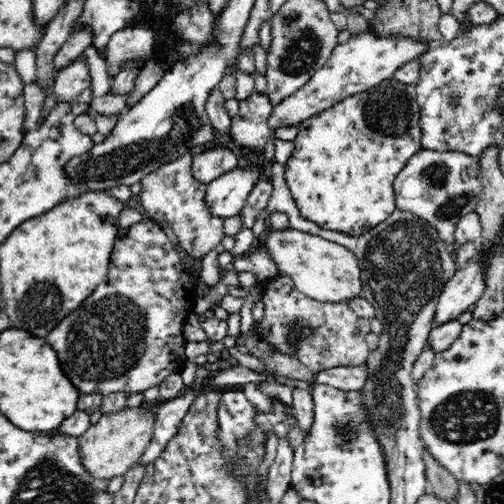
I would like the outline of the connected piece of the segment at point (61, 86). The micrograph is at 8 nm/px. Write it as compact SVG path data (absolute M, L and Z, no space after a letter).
M79 57L73 64L55 72L52 92L58 100L72 103L91 82L90 68L85 59Z

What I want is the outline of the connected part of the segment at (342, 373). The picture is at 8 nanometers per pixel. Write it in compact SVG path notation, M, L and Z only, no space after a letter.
M366 363L353 367L334 367L315 374L315 384L327 384L348 392L349 390L360 390L366 382L368 369Z

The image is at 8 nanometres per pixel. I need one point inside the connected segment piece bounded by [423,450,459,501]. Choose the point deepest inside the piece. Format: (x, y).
(440, 482)

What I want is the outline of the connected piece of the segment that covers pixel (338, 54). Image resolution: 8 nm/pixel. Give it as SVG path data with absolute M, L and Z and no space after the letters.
M366 30L356 36L350 37L345 44L339 44L328 57L324 68L311 76L297 91L289 97L284 97L277 105L272 107L272 112L267 120L267 125L273 130L282 126L298 126L311 116L316 116L332 105L348 96L360 94L368 88L380 84L383 80L392 79L394 72L410 60L418 59L430 50L427 42L410 40L403 36L386 36L379 38L372 30Z

